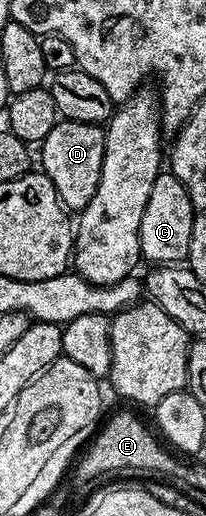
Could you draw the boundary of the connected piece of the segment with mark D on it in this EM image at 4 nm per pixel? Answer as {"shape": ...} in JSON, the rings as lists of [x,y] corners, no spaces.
{"shape":[[[63,119],[49,129],[49,137],[41,144],[43,150],[42,174],[53,181],[55,192],[68,212],[78,213],[93,201],[93,193],[97,193],[97,181],[101,177],[101,165],[105,157],[105,131],[98,123],[82,123],[81,121]]]}

